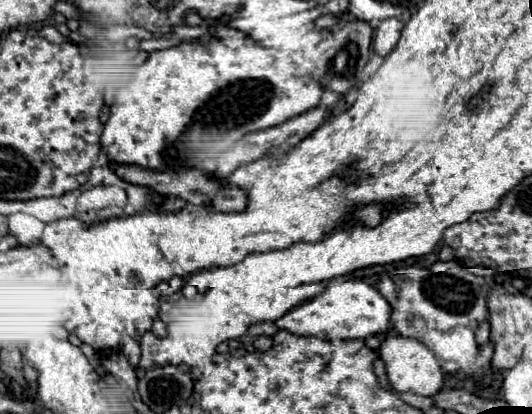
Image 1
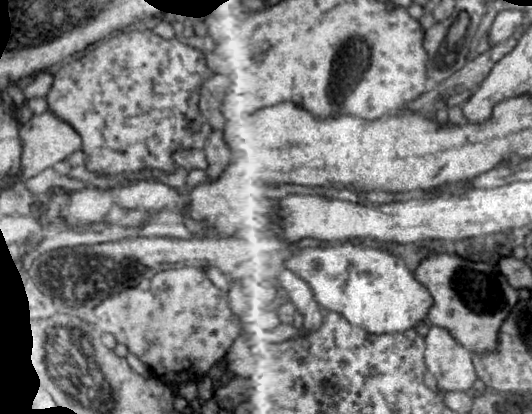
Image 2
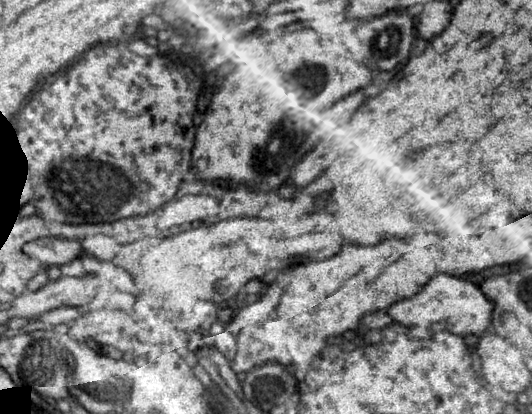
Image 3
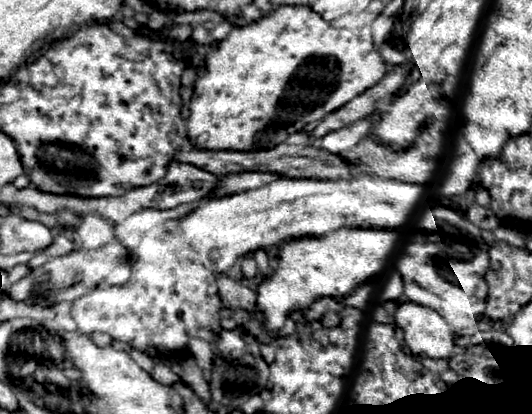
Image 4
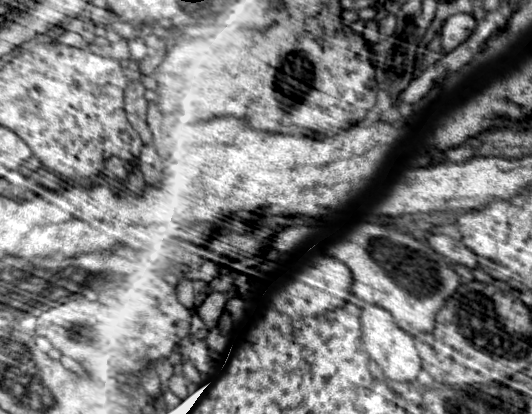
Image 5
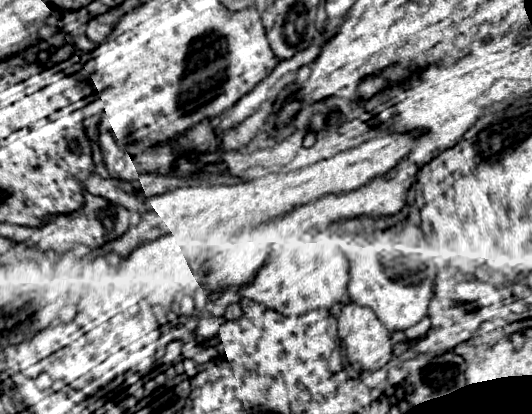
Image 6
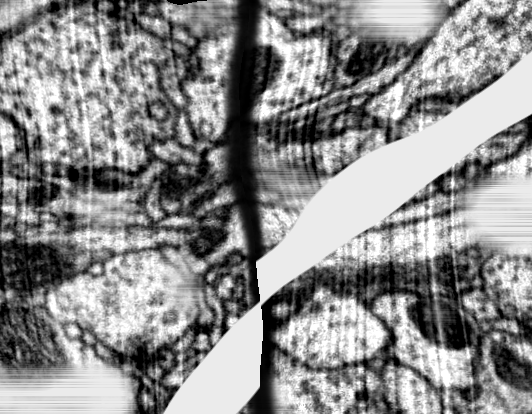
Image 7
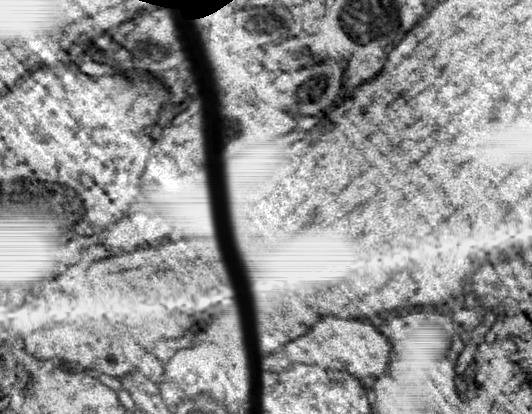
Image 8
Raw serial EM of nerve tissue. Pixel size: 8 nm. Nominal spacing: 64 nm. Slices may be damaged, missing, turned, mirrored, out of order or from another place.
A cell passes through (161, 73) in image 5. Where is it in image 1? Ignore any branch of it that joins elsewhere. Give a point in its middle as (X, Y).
(185, 102)

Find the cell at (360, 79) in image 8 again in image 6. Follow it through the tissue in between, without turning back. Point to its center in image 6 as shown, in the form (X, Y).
(340, 0)

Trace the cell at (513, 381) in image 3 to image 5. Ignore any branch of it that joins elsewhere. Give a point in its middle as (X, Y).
(392, 348)

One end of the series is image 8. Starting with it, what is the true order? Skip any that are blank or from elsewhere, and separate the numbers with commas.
8, 3, 1, 4, 6, 7, 2, 5

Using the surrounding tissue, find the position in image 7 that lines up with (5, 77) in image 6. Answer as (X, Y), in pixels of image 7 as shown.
(78, 20)

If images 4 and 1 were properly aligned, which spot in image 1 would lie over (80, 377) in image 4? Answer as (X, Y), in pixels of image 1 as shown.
(38, 369)

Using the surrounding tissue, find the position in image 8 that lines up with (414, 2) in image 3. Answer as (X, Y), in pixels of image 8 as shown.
(347, 48)

